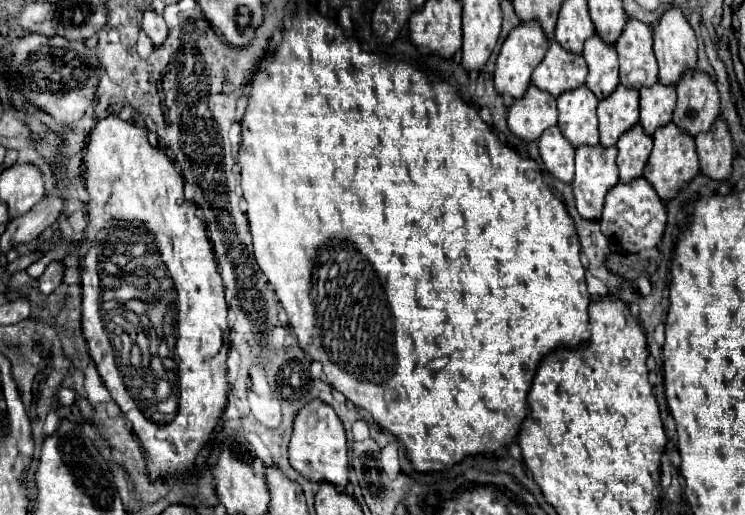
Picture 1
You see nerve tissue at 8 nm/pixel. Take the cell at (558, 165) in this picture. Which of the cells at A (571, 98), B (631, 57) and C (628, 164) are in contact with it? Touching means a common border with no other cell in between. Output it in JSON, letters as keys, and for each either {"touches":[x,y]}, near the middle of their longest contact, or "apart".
{"A":{"touches":[565,137]},"B":"apart","C":"apart"}

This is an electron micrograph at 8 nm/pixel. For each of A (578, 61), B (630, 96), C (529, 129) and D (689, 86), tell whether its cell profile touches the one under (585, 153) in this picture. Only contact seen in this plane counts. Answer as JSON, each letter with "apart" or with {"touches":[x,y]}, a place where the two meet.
{"A":"apart","B":{"touches":[606,146]},"C":"apart","D":"apart"}

